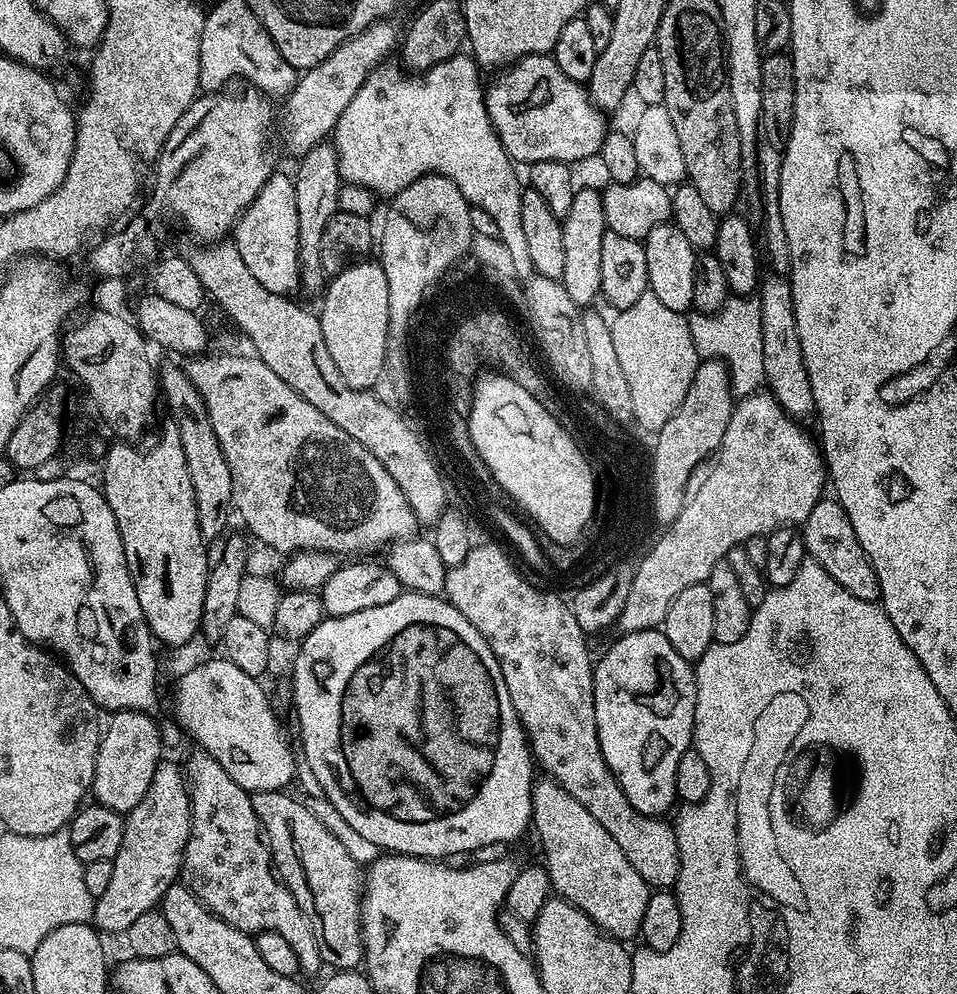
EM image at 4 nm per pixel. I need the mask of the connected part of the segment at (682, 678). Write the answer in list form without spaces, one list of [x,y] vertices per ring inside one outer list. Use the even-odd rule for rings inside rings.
[[[660,628],[626,632],[617,637],[592,669],[598,742],[630,806],[642,814],[660,818],[671,804],[677,803],[674,774],[678,771],[678,758],[694,744],[696,674],[690,661],[678,655],[674,646],[670,646],[670,638],[666,638]]]

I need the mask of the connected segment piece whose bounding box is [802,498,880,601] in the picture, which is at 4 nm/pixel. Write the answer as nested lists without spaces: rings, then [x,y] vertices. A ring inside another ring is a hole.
[[[821,498],[804,520],[802,535],[805,553],[816,560],[818,566],[822,566],[822,570],[826,570],[826,574],[830,574],[834,582],[838,582],[838,586],[850,590],[854,598],[879,601],[880,587],[876,571],[862,550],[858,534],[854,534],[854,526],[850,526],[850,518],[846,518],[846,510],[842,510],[839,500]]]

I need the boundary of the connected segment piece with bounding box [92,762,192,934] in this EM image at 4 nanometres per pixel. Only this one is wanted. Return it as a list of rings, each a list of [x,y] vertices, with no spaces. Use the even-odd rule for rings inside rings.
[[[162,762],[146,794],[124,816],[122,846],[112,859],[114,875],[101,896],[95,897],[92,920],[101,933],[127,933],[128,927],[142,914],[153,911],[164,899],[166,890],[177,883],[184,866],[184,851],[192,825],[192,802],[185,773],[176,764]]]

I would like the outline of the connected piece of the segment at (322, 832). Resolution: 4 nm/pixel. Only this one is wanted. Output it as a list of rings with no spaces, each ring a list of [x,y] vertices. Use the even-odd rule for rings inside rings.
[[[287,791],[278,792],[254,792],[251,793],[252,805],[254,806],[254,814],[258,814],[258,822],[264,833],[264,839],[268,842],[268,850],[272,853],[272,866],[276,869],[277,876],[280,881],[288,887],[290,894],[294,894],[294,902],[298,902],[298,906],[302,910],[302,914],[306,914],[306,918],[310,922],[310,926],[314,930],[314,938],[318,938],[320,943],[320,958],[325,965],[329,964],[332,970],[356,970],[361,967],[364,959],[364,935],[360,933],[360,901],[362,899],[362,868],[356,865],[354,857],[348,853],[348,848],[303,804],[300,800],[295,800],[292,796],[287,796]]]

